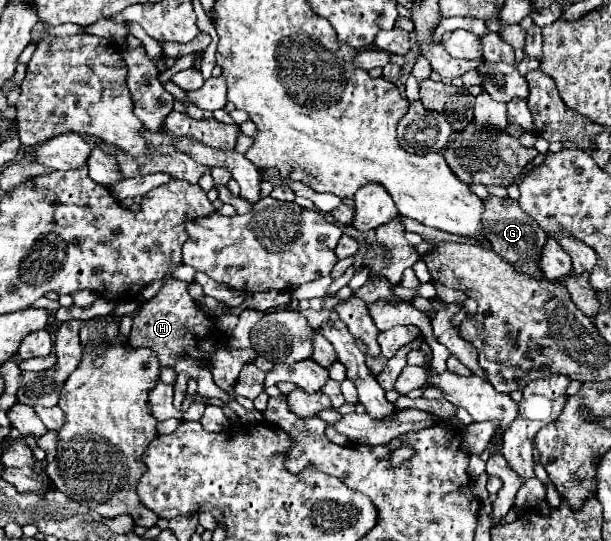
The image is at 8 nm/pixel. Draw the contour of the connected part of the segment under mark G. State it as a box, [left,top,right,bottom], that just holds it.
[484,197,548,279]

